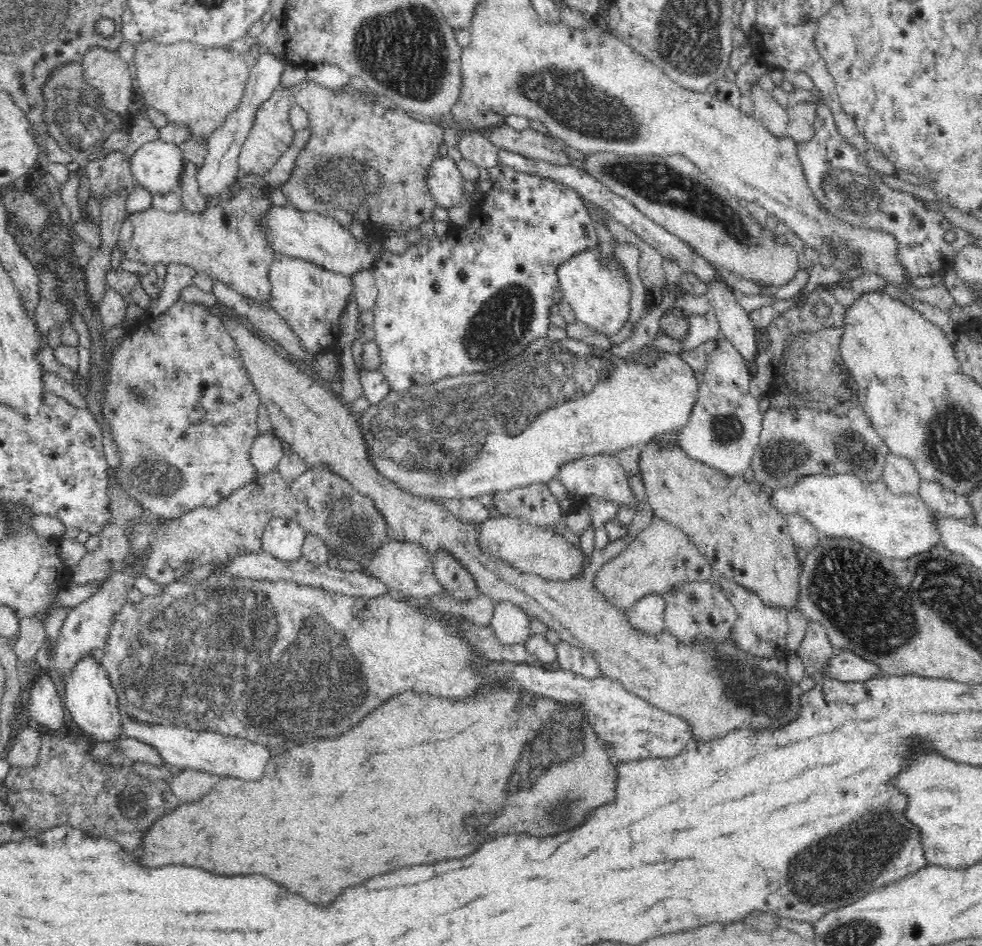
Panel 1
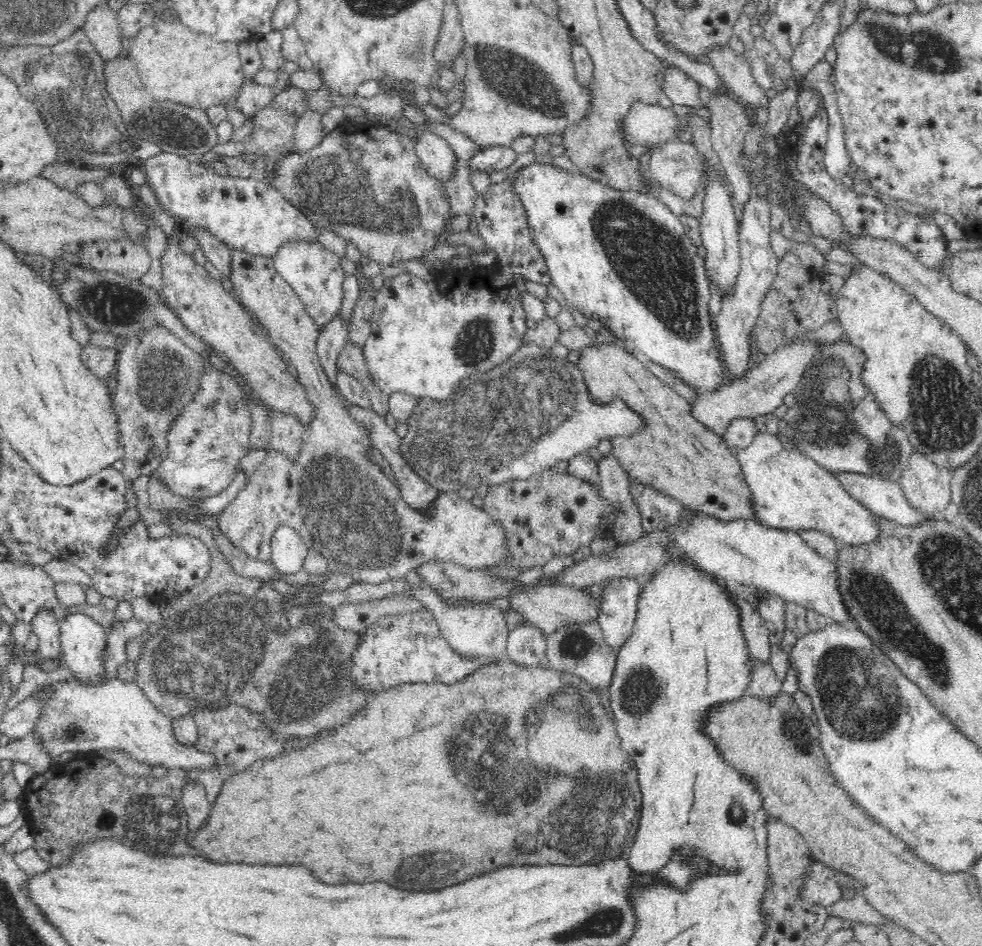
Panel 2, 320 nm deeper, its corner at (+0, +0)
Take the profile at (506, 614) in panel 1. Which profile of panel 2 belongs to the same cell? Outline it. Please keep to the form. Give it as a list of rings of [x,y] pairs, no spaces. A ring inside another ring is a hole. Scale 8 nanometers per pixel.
[[[428,596],[428,600],[424,600],[424,604],[430,608],[429,611],[434,614],[441,634],[452,647],[452,651],[458,655],[472,658],[472,656],[478,656],[478,648],[480,648],[480,652],[488,652],[488,650],[502,652],[506,648],[506,638],[508,638],[509,631],[502,611],[489,606],[448,606],[438,598],[434,600],[432,596]]]

